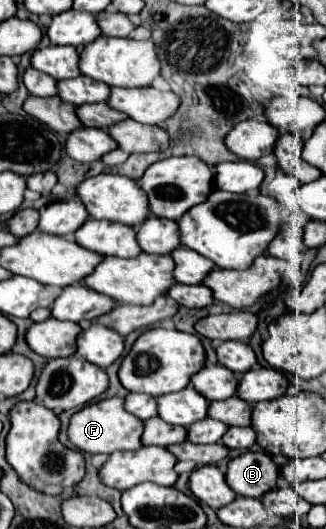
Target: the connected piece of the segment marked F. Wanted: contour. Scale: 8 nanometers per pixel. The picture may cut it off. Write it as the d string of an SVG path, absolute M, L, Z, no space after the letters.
M107 398L85 406L83 410L71 416L67 428L69 442L87 454L113 454L117 450L137 450L141 448L141 434L143 422L123 410L123 398Z

